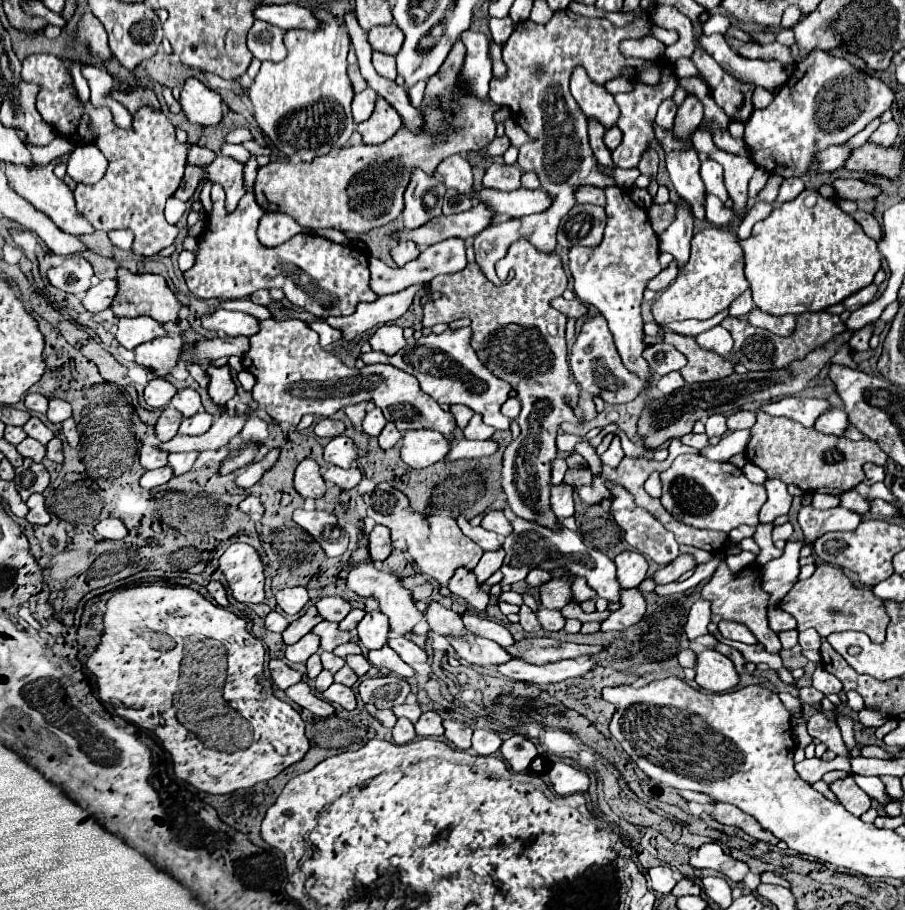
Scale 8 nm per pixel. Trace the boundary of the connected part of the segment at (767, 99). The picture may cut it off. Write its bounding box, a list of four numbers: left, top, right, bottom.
[752,87,774,109]

